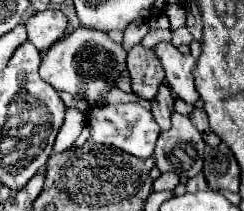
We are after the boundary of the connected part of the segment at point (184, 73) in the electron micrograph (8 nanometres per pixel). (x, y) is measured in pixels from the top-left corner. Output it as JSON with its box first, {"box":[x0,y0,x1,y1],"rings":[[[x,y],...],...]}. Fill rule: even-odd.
{"box":[155,42,199,104],"rings":[[[159,42],[155,46],[155,52],[161,58],[161,64],[165,68],[165,80],[171,92],[185,102],[195,104],[199,100],[199,92],[195,90],[193,74],[191,74],[191,68],[195,66],[195,58],[181,54],[171,42]]]}

